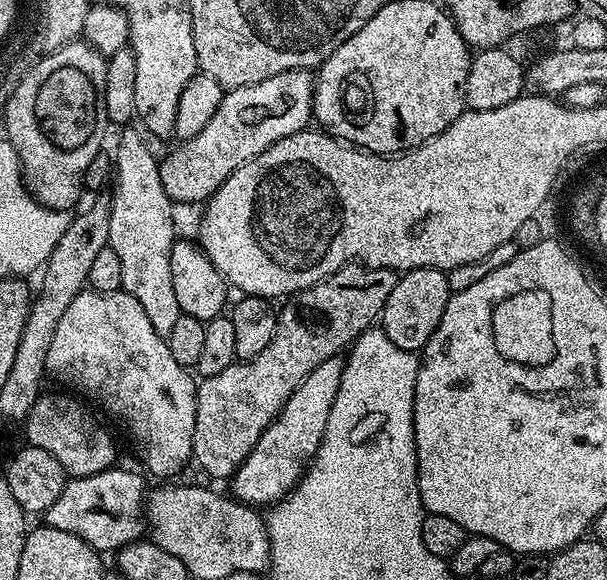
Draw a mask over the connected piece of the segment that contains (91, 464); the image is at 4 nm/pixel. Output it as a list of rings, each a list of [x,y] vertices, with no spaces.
[[[43,393],[38,396],[36,405],[32,405],[24,420],[25,442],[31,447],[44,449],[44,453],[52,453],[67,476],[88,477],[109,471],[115,466],[117,459],[114,458],[118,455],[113,437],[94,420],[92,412],[86,411],[87,404],[81,398],[70,395]]]

